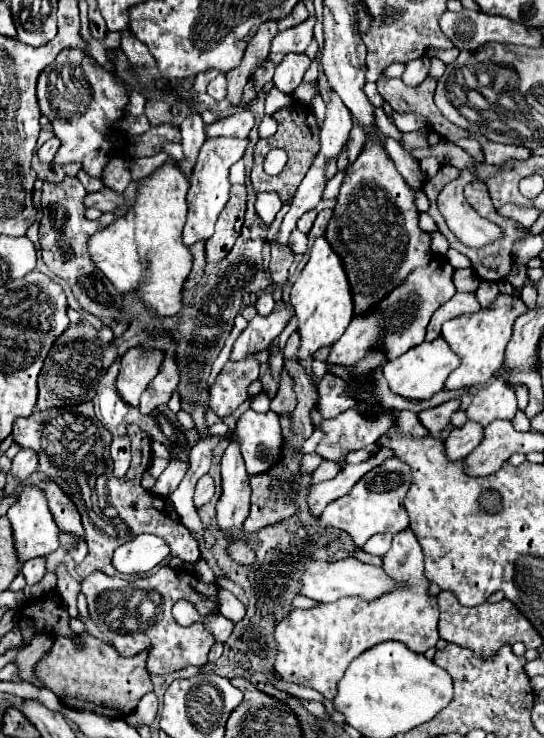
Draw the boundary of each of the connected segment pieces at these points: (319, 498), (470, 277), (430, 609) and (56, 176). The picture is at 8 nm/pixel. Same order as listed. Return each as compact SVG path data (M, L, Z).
M377 450L373 456L369 456L365 462L361 464L345 464L345 468L331 480L319 482L311 488L309 492L309 508L315 516L321 516L321 512L327 508L327 504L331 504L333 500L349 494L349 490L369 472L373 470L373 466L377 466L377 462L383 462L387 458L393 458L393 454L389 454L389 450Z
M463 268L463 270L455 270L455 286L459 292L473 292L477 290L479 284L475 284L477 272L473 272L471 268Z
M409 528L395 534L389 552L383 556L383 570L399 582L399 592L385 594L373 602L361 602L361 598L341 598L333 604L319 604L313 610L293 610L291 616L277 626L275 640L277 640L279 654L277 654L275 670L277 670L277 674L281 674L283 680L309 686L309 688L321 692L327 700L331 700L337 694L337 684L343 678L347 666L359 654L369 650L371 646L385 642L385 640L397 640L397 642L407 644L415 652L425 652L437 644L437 640L439 640L439 634L437 634L439 608L437 608L435 596L427 594L429 580L423 574L423 550L421 550L415 534Z
M33 156L31 166L37 172L39 180L45 180L45 182L51 182L51 184L61 184L65 180L65 170L63 168L57 168L53 164L41 164L37 160L37 156Z

